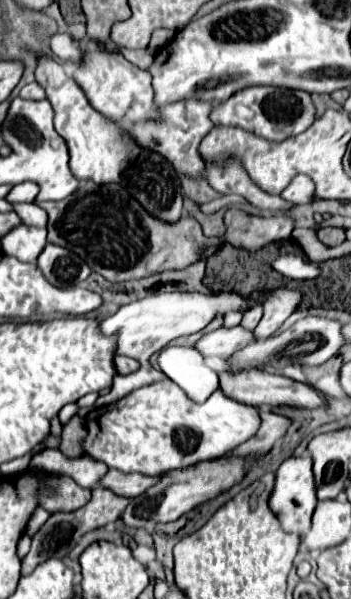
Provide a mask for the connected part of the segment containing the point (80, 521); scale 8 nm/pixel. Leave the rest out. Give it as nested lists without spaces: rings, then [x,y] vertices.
[[[99,485],[99,487],[93,489],[93,497],[85,507],[81,507],[77,511],[69,511],[69,513],[63,513],[63,511],[51,513],[51,517],[43,523],[43,527],[31,539],[31,549],[21,561],[21,575],[29,575],[39,563],[43,563],[43,561],[47,561],[51,557],[63,559],[65,555],[69,555],[69,551],[77,545],[77,541],[85,533],[89,533],[93,529],[99,529],[99,527],[105,527],[107,523],[113,523],[125,511],[127,503],[129,503],[129,499],[113,495],[109,489]]]

